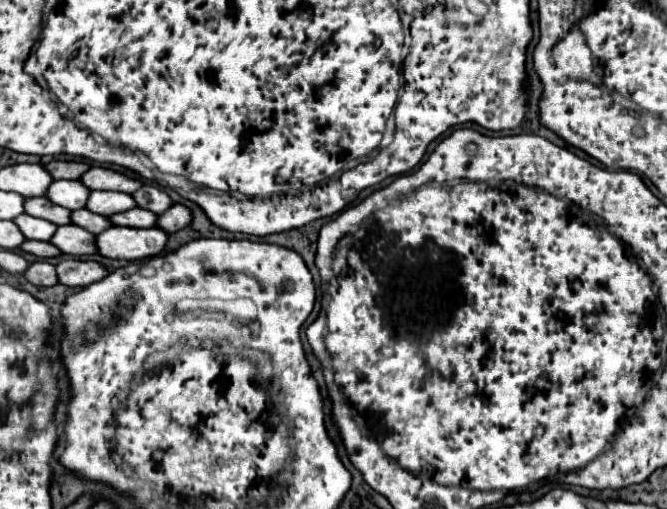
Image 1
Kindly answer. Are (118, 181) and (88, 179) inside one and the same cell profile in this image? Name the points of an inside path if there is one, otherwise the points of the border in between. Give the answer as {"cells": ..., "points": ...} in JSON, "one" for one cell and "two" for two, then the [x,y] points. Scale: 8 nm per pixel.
{"cells":"one","points":[[102,177]]}

